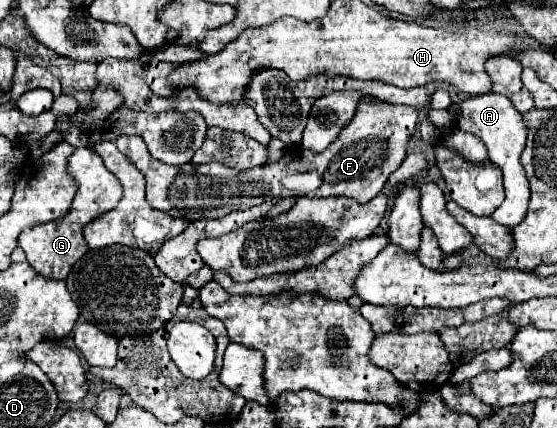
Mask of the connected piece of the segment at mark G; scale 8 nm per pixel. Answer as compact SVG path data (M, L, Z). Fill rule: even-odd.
M77 148L73 152L73 156L69 158L69 174L79 184L79 190L73 198L69 212L59 220L39 224L35 228L21 232L19 236L19 246L23 248L31 268L39 272L39 276L55 278L55 280L65 280L67 274L71 272L71 266L89 250L83 238L83 226L93 222L97 216L113 210L123 194L121 182L105 168L101 156L91 148Z

